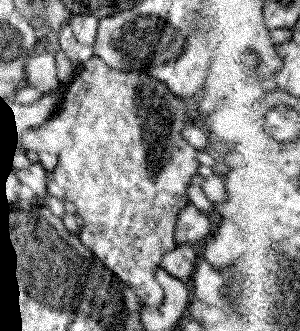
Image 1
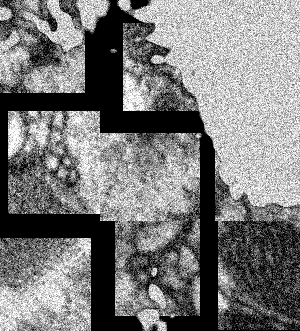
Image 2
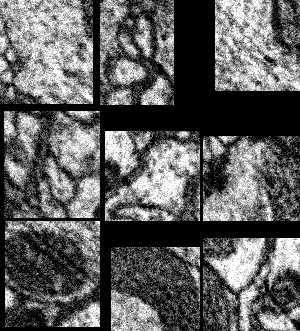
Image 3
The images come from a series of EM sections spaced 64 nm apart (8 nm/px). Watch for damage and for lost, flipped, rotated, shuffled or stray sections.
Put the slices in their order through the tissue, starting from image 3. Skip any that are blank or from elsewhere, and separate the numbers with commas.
3, 1, 2

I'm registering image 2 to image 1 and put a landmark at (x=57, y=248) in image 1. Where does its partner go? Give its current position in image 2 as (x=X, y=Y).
(x=38, y=206)

